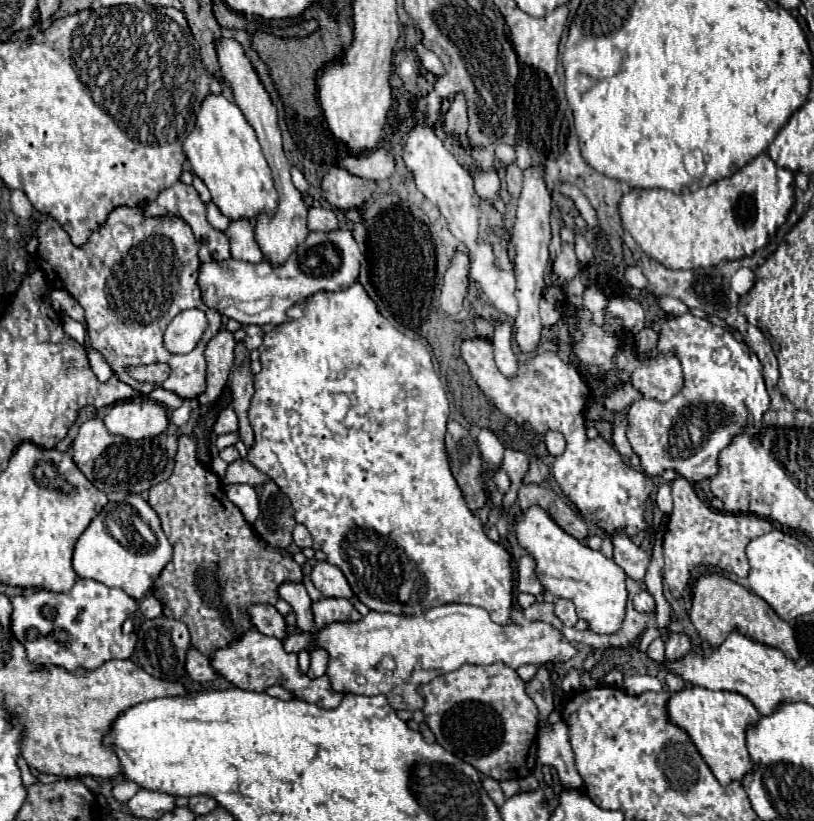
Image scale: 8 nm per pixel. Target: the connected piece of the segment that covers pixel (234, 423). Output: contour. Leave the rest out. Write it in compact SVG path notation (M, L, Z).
M224 409L214 425L214 433L216 435L222 435L222 433L232 433L232 431L238 431L238 417L234 413L234 409Z

